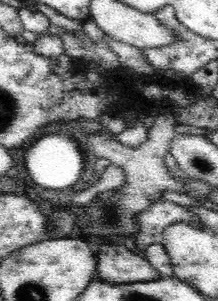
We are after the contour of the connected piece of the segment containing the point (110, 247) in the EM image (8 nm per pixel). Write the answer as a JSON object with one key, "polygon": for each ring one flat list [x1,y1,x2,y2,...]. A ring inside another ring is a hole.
{"polygon":[[102,243,96,253,97,274,100,281,127,285,139,281,153,281,161,277,147,258,117,243]]}

